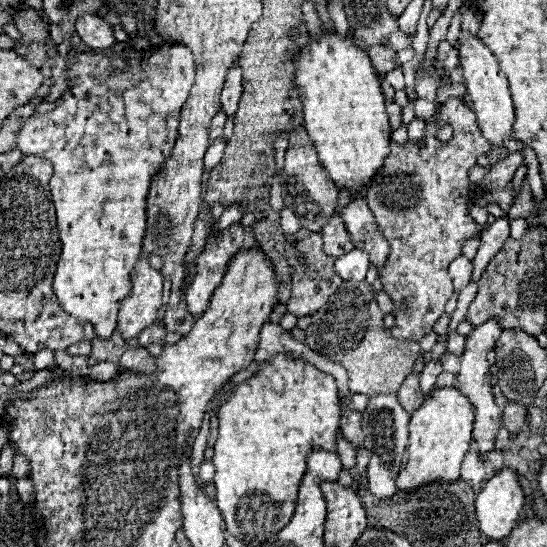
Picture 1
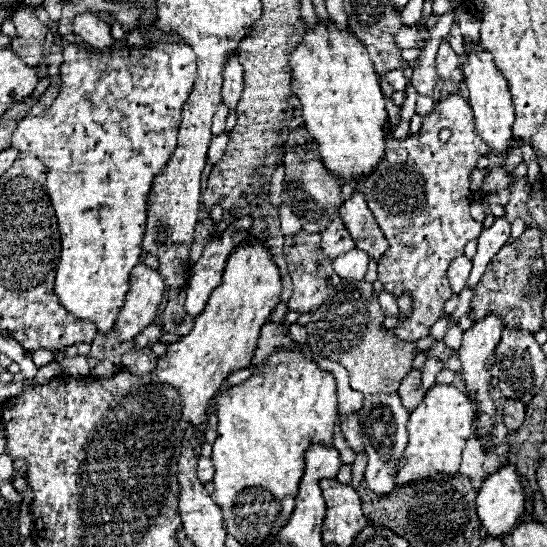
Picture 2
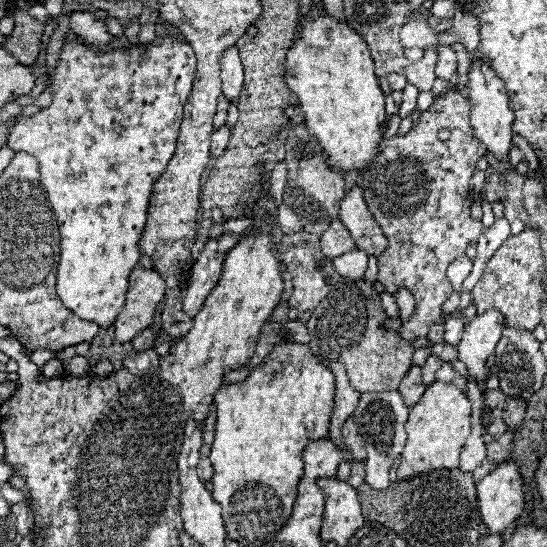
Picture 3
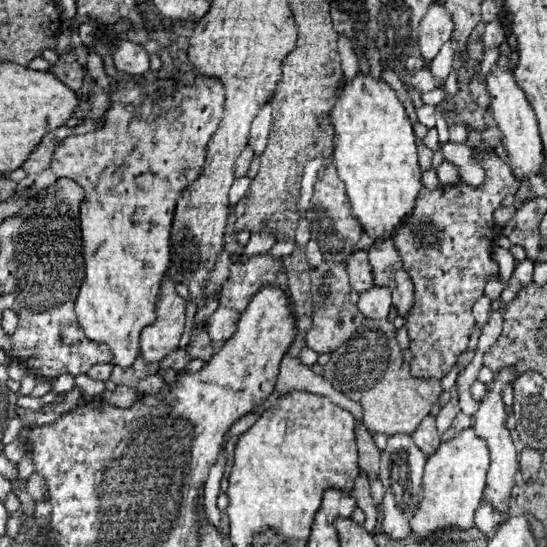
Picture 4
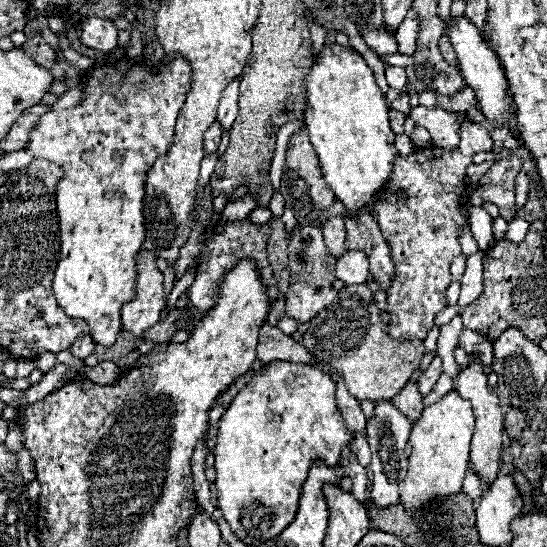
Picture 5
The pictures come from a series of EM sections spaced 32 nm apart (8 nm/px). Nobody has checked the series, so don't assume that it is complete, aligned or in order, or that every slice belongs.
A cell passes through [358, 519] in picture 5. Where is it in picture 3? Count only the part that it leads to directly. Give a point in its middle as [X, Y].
[343, 515]

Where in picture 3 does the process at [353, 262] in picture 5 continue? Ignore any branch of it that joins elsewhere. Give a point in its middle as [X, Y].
[354, 265]

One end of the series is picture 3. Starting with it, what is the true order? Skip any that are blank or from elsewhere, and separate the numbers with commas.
3, 2, 1, 4, 5

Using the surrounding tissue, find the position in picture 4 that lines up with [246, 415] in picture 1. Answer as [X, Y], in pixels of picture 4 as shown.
[262, 446]

